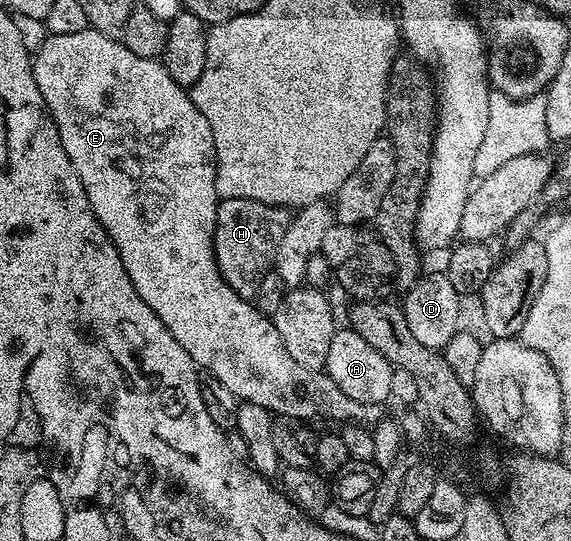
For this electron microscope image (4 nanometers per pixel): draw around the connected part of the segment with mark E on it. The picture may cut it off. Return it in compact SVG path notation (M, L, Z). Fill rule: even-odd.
M89 29L82 33L49 34L41 47L32 55L32 72L34 81L38 81L38 93L42 93L42 101L48 108L48 114L56 122L62 149L66 149L70 161L82 181L82 189L86 189L86 197L90 201L92 212L96 214L98 221L114 241L114 245L122 257L122 265L126 265L126 273L130 273L130 281L134 285L138 297L142 297L142 301L146 301L146 305L150 305L150 309L154 309L154 313L160 318L162 325L166 325L166 329L170 329L174 341L178 341L178 345L182 345L182 349L186 349L186 353L201 372L209 371L207 374L230 389L238 400L262 405L276 417L285 415L288 419L300 419L296 421L312 421L308 419L316 418L341 419L341 424L344 425L375 425L385 418L386 411L383 406L354 401L354 397L346 397L346 393L342 393L342 389L338 389L338 385L334 385L334 381L323 370L311 371L300 367L298 361L294 361L294 357L290 357L290 349L286 349L275 322L269 316L261 313L255 302L249 301L245 296L237 293L221 277L216 264L216 251L212 248L218 217L214 133L210 129L210 121L206 121L206 117L202 117L202 113L194 105L191 94L173 81L160 59L138 57L138 53L130 53L130 49L126 49L126 45L119 38Z

